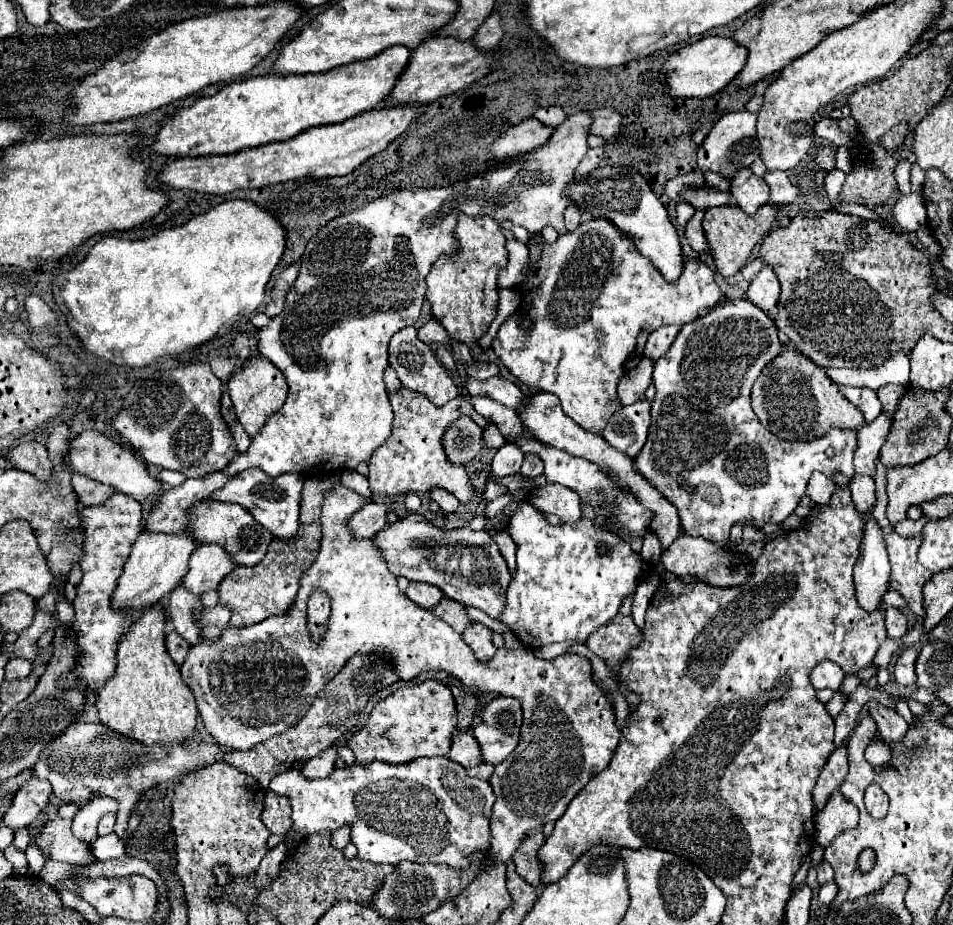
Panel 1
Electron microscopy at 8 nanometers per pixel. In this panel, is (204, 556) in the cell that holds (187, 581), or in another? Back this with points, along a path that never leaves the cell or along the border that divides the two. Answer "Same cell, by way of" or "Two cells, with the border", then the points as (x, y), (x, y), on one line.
Same cell, by way of (198, 569)

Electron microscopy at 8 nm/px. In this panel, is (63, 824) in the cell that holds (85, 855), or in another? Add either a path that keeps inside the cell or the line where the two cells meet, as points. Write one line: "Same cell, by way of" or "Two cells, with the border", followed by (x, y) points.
Same cell, by way of (82, 849), (75, 845)

